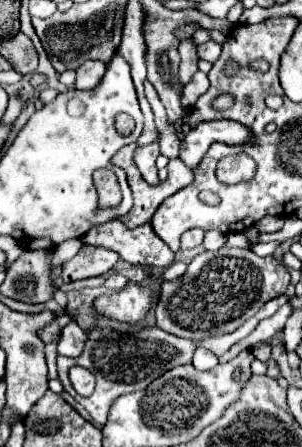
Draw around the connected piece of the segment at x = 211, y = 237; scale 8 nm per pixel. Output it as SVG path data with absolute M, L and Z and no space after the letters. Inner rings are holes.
M216 230L205 232L204 242L202 242L202 246L205 250L218 250L218 248L224 246L224 244L226 244L226 236L224 236L224 234L220 234L220 232L216 232Z

